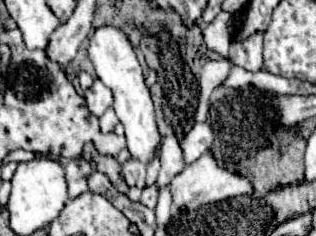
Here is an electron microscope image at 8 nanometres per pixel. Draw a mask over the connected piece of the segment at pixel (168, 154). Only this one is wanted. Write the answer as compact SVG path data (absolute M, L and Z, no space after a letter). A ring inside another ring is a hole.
M174 132L168 134L168 136L164 136L164 140L162 140L160 162L162 162L162 168L160 168L160 174L158 174L158 180L156 180L156 186L158 188L166 186L184 168L182 150L178 146L178 140L176 140L176 134Z

